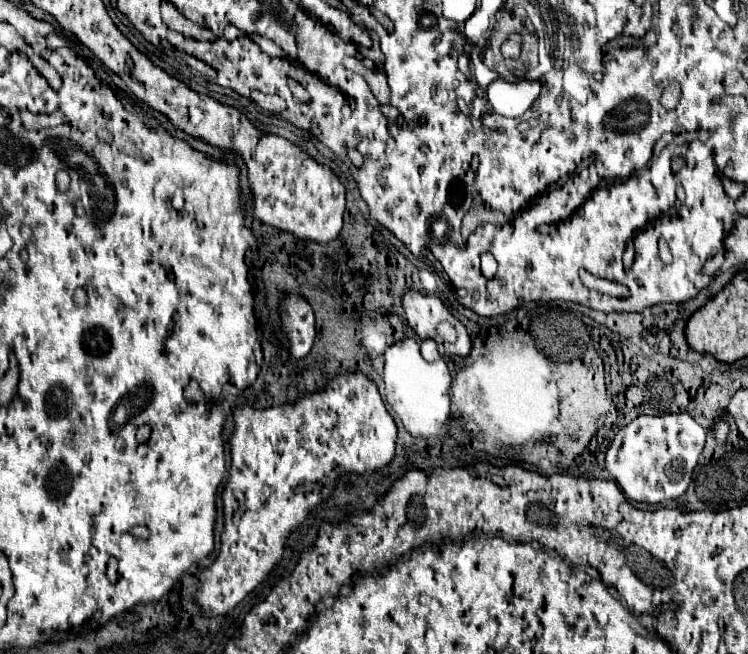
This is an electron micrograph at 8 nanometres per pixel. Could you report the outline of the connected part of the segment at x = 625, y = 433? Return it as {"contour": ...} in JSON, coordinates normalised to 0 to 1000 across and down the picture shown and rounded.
{"contour":[[[892,631],[884,638],[854,635],[822,665],[811,690],[811,720],[820,726],[830,751],[846,766],[876,772],[905,763],[924,739],[943,668],[943,656],[929,647],[921,631]]]}

